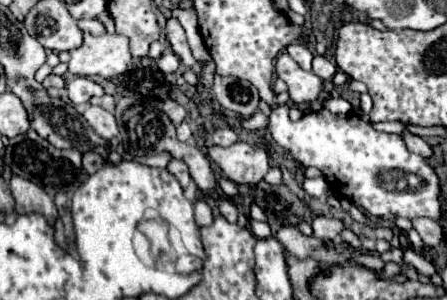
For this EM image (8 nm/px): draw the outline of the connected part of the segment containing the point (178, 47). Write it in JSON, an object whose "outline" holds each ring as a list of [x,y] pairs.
{"outline":[[[175,17],[167,19],[167,39],[169,39],[175,55],[181,59],[181,63],[185,67],[193,67],[195,65],[195,57],[191,55],[191,49],[189,49],[187,37],[185,37],[185,31],[183,31],[181,23]]]}

